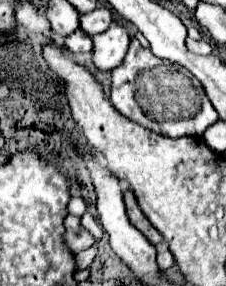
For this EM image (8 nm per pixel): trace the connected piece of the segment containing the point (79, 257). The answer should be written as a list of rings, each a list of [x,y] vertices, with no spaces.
[[[96,246],[75,254],[75,263],[78,270],[87,269],[97,255]]]

